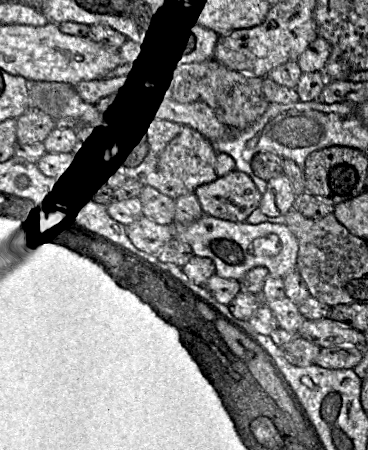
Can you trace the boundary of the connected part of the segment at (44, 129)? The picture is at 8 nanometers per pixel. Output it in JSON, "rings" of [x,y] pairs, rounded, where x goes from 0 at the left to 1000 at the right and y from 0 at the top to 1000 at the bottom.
{"rings":[[[79,240],[43,264],[46,320],[114,318],[147,284],[147,264],[98,240]]]}

